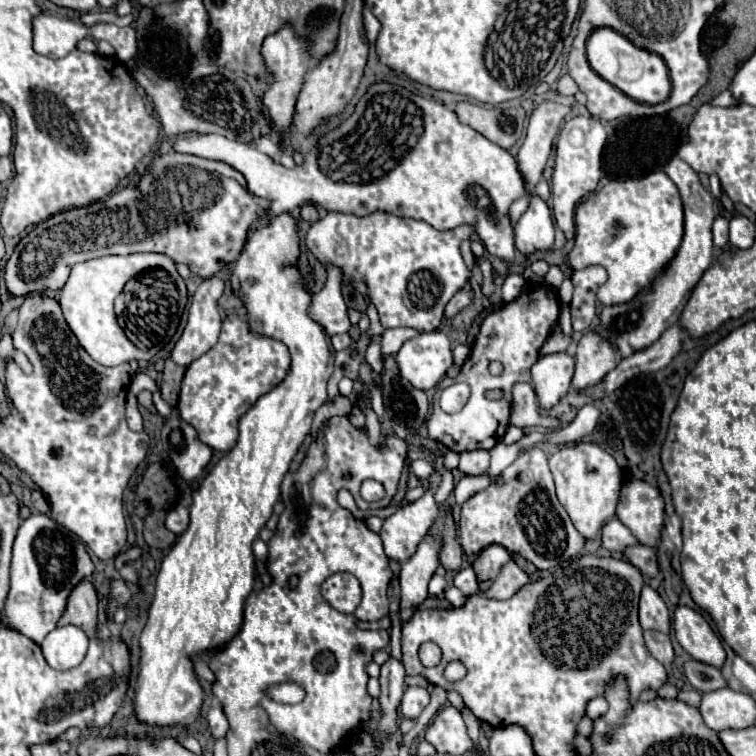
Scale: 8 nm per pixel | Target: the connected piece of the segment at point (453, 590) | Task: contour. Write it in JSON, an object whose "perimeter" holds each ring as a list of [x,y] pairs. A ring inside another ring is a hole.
{"perimeter":[[[449,587],[449,589],[445,591],[445,597],[447,597],[447,601],[449,601],[453,607],[461,607],[461,605],[467,601],[467,595],[463,595],[457,587]]]}

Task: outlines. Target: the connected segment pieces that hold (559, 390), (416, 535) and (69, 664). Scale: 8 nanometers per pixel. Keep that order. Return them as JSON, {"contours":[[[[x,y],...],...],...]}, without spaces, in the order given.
{"contours":[[[[555,353],[539,357],[531,369],[537,405],[545,411],[553,409],[569,391],[573,379],[573,357],[567,353]]],[[[429,485],[419,501],[395,511],[383,521],[379,535],[389,559],[395,559],[399,563],[407,561],[417,551],[421,539],[425,539],[425,535],[433,527],[439,515],[439,507],[433,497],[435,489],[437,487]]],[[[65,625],[65,627],[55,627],[41,643],[43,649],[43,657],[45,661],[57,669],[57,671],[65,671],[65,669],[73,669],[77,667],[85,653],[87,653],[87,635],[73,625]]]]}

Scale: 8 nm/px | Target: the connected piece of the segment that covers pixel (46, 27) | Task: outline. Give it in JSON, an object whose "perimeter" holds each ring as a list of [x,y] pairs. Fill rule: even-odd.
{"perimeter":[[[53,15],[33,17],[33,49],[39,55],[57,59],[71,53],[79,39],[87,37],[89,29],[83,23],[59,19]]]}

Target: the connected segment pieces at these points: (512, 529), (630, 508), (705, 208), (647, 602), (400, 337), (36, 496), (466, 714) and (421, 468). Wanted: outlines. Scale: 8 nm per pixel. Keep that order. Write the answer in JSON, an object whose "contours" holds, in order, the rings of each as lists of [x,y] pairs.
{"contours":[[[[539,447],[521,451],[501,475],[505,485],[483,489],[461,507],[459,539],[465,555],[479,555],[485,547],[497,543],[509,553],[531,561],[537,569],[553,569],[577,557],[585,539],[581,539],[555,495],[545,451]]],[[[629,479],[621,489],[617,519],[631,529],[641,545],[655,547],[661,539],[665,519],[663,507],[663,497],[655,487],[641,479]]],[[[673,157],[665,173],[671,177],[671,181],[677,185],[685,209],[685,233],[681,247],[673,255],[673,259],[653,277],[653,281],[639,291],[631,301],[621,303],[621,305],[611,305],[605,307],[601,317],[599,317],[599,331],[605,335],[605,339],[613,339],[617,343],[619,351],[623,357],[629,357],[633,351],[639,351],[641,347],[649,347],[655,343],[665,329],[675,325],[679,321],[679,315],[689,301],[689,295],[701,275],[709,269],[713,261],[713,235],[711,235],[711,225],[715,219],[715,207],[713,207],[713,197],[707,189],[703,189],[703,183],[683,159]]],[[[643,585],[641,601],[639,601],[639,623],[643,629],[655,629],[661,633],[671,631],[671,617],[665,601],[659,597],[655,589]]],[[[399,327],[399,329],[387,329],[381,337],[381,359],[395,355],[399,351],[399,347],[411,339],[415,335],[415,329],[407,329],[407,327]]],[[[34,490],[31,495],[32,502],[36,510],[40,513],[47,514],[50,511],[50,504],[46,497],[38,490]]],[[[465,707],[463,711],[461,711],[461,715],[463,715],[463,719],[465,719],[465,725],[467,725],[467,733],[469,733],[469,737],[477,743],[477,739],[479,739],[479,729],[481,729],[481,721]]],[[[415,459],[415,461],[411,463],[411,471],[413,471],[419,479],[427,479],[427,477],[433,473],[433,467],[431,467],[427,461],[423,461],[423,459]]]]}

